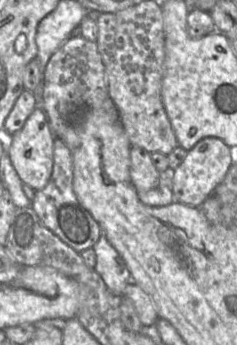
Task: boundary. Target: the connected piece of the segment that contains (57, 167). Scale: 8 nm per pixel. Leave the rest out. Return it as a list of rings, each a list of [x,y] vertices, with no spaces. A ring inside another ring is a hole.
[[[55,138],[52,175],[46,187],[36,191],[31,206],[42,223],[64,243],[80,253],[93,248],[102,230],[92,215],[80,204],[73,190],[73,160],[62,140]]]

